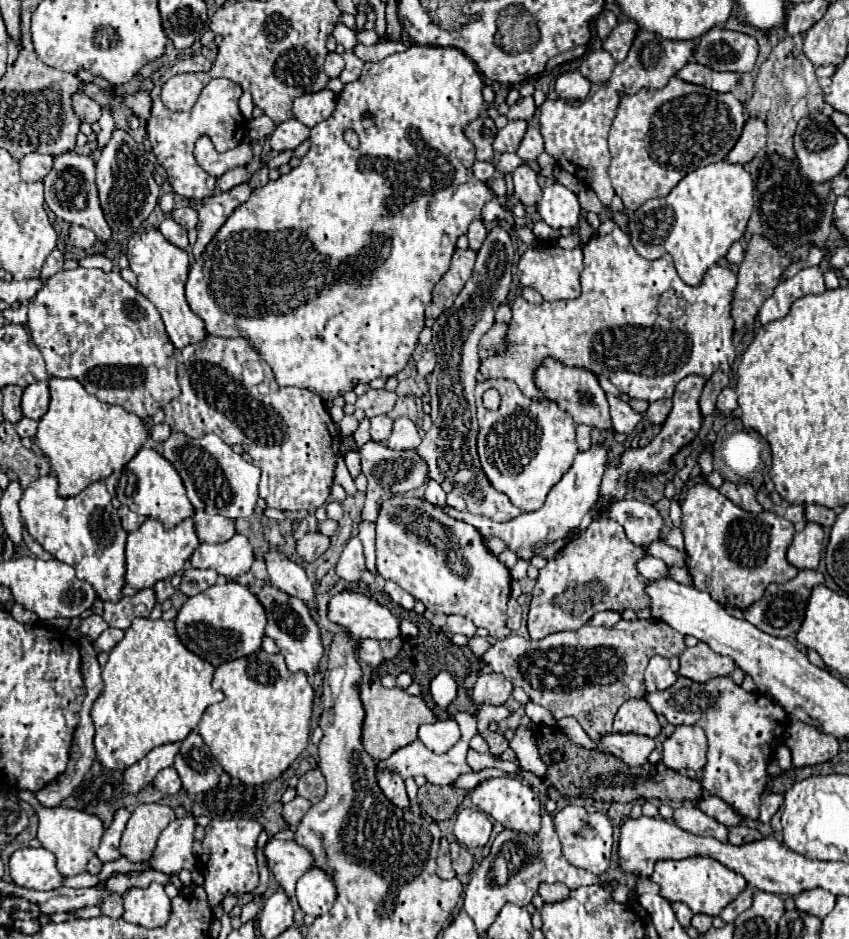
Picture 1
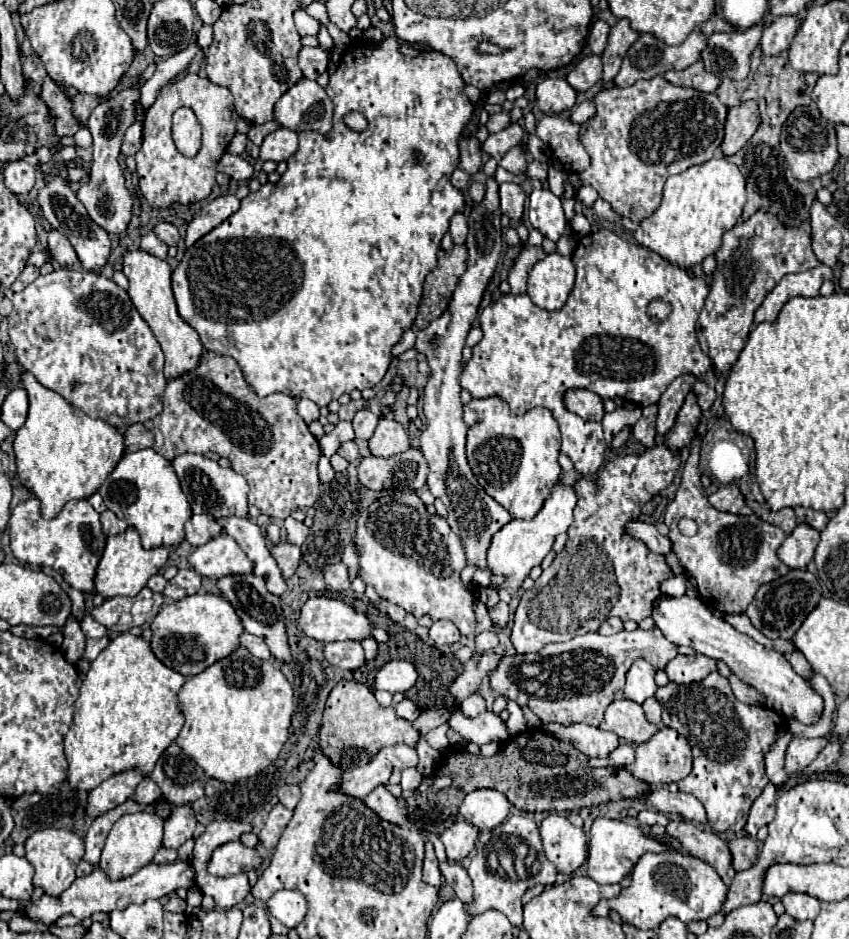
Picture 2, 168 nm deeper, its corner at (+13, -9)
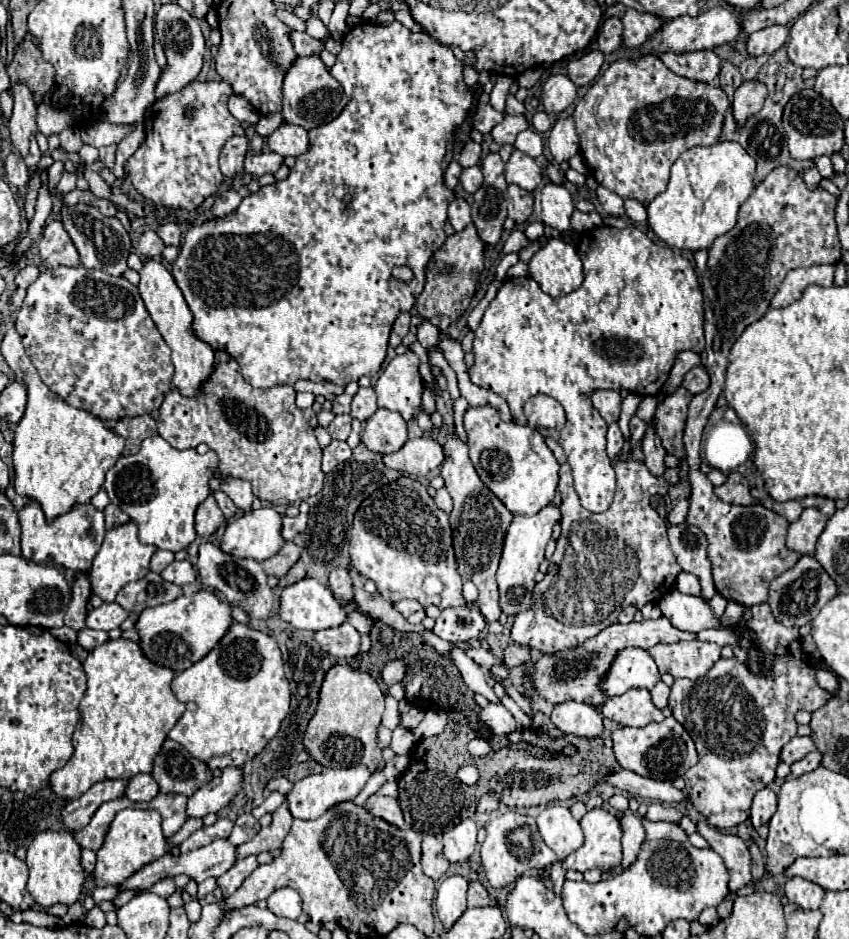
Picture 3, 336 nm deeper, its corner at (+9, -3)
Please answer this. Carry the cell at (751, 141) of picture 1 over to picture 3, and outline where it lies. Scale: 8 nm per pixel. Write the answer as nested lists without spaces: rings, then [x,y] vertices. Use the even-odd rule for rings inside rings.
[[[745,80],[733,96],[733,116],[739,124],[743,124],[749,116],[763,108],[767,98],[767,88],[759,80]]]

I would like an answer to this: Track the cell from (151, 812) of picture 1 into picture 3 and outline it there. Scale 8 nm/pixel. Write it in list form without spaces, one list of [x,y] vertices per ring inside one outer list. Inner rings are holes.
[[[121,810],[117,812],[103,846],[97,850],[97,864],[93,870],[95,886],[117,886],[129,876],[141,870],[145,864],[159,860],[169,850],[169,844],[161,832],[161,814],[157,810]]]

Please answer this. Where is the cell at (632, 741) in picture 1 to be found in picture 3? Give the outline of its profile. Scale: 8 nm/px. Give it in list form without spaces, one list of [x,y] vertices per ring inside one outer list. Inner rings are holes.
[[[575,700],[567,704],[555,704],[551,712],[551,722],[565,734],[575,736],[595,738],[605,730],[599,710],[591,704],[581,704]]]

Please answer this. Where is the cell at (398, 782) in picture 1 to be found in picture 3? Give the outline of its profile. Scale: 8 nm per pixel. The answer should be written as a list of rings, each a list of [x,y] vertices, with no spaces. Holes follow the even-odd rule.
[[[373,794],[373,796],[367,798],[365,808],[367,808],[367,812],[371,812],[375,818],[381,818],[381,820],[385,820],[385,822],[389,822],[389,824],[395,824],[397,828],[403,826],[403,814],[401,814],[401,808],[399,808],[399,804],[397,804],[395,798]]]

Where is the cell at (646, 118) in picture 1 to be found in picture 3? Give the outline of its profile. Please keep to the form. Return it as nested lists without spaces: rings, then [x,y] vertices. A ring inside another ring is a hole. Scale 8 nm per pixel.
[[[645,54],[633,60],[621,58],[599,76],[589,92],[577,102],[573,122],[579,136],[579,152],[585,166],[595,180],[621,198],[635,198],[639,202],[651,202],[657,194],[665,192],[669,182],[669,170],[673,162],[693,146],[711,146],[719,140],[723,116],[731,102],[721,86],[695,82],[673,74],[657,56]]]

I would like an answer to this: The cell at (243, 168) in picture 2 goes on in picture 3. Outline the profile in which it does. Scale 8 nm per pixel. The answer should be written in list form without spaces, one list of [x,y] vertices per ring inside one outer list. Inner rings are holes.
[[[269,152],[269,154],[253,154],[245,158],[245,170],[253,176],[263,176],[263,174],[275,174],[279,166],[283,164],[283,156]]]

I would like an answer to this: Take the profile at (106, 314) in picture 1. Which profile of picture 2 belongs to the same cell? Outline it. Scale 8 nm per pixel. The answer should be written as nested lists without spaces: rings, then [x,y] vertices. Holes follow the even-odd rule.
[[[61,268],[61,270],[53,270],[51,274],[47,276],[39,276],[35,282],[31,282],[23,292],[19,294],[13,294],[13,312],[9,316],[9,338],[15,346],[15,354],[17,354],[17,360],[19,364],[31,372],[45,388],[49,390],[55,390],[59,392],[67,402],[71,402],[75,408],[83,410],[85,414],[89,414],[91,418],[101,418],[105,422],[109,422],[111,426],[119,428],[119,426],[131,426],[131,424],[137,424],[137,422],[145,422],[153,416],[157,416],[163,408],[163,396],[165,391],[165,384],[167,384],[167,378],[164,375],[165,357],[161,352],[161,346],[159,342],[155,340],[151,328],[147,326],[147,322],[139,316],[139,312],[135,310],[131,298],[127,296],[125,290],[121,290],[111,278],[107,276],[101,276],[99,272],[89,272],[89,270],[73,270],[73,268]]]

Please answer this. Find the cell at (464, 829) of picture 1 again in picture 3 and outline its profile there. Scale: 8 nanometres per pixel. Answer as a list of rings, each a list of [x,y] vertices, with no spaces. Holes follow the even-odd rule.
[[[467,818],[457,824],[453,830],[443,834],[443,856],[449,862],[461,862],[473,856],[477,846],[477,824]]]

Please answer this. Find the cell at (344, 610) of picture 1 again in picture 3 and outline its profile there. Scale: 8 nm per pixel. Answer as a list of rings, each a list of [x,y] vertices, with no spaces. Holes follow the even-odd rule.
[[[303,578],[303,580],[283,588],[281,598],[279,598],[279,618],[283,622],[291,624],[293,628],[317,632],[317,630],[325,630],[325,628],[343,624],[347,620],[347,610],[339,604],[339,600],[333,596],[333,592],[327,586],[323,586],[315,578]]]

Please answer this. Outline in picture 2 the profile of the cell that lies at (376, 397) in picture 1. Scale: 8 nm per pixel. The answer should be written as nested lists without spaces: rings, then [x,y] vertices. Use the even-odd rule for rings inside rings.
[[[351,400],[349,404],[345,404],[345,406],[341,406],[341,410],[339,410],[339,418],[341,420],[353,420],[353,416],[359,412],[359,410],[363,410],[363,408],[369,408],[369,402],[367,400]]]

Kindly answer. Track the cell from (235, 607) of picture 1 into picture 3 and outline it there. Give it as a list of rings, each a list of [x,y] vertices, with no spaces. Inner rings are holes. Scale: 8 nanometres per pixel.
[[[199,590],[191,598],[179,596],[173,602],[145,608],[135,622],[135,630],[139,634],[139,648],[151,662],[171,668],[173,672],[183,672],[211,652],[225,636],[231,622],[231,606],[221,602],[213,592]]]

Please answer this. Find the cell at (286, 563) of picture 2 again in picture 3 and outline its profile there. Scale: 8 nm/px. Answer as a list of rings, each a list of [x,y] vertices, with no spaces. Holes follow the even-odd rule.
[[[287,542],[273,558],[267,558],[263,560],[263,570],[269,574],[269,576],[277,576],[277,578],[283,578],[291,566],[299,560],[299,554],[301,554],[301,548],[295,546],[293,542]]]

